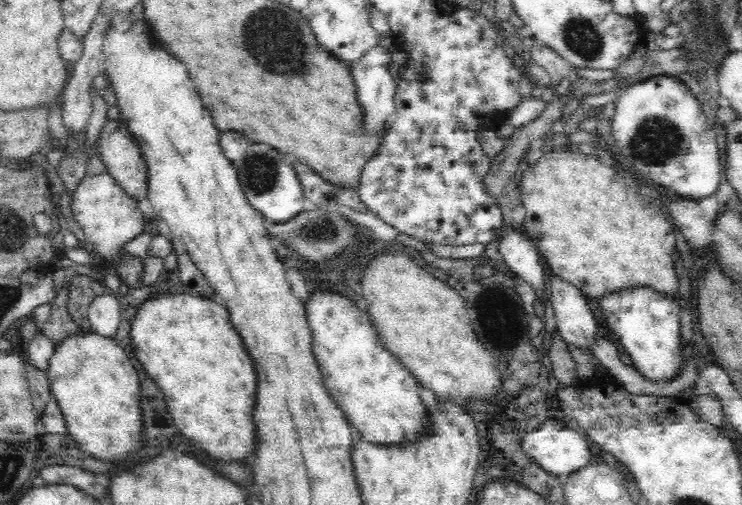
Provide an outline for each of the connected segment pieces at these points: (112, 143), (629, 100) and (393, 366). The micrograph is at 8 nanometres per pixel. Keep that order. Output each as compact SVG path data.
M107 118L94 147L116 184L136 201L146 198L146 167L122 122Z
M664 74L630 85L619 95L615 104L614 116L610 119L610 133L611 150L616 162L630 168L645 182L662 186L666 192L676 197L699 202L718 190L722 164L716 148L716 133L706 121L699 99L694 98L694 94L684 86L681 77Z
M312 290L305 300L305 317L312 334L312 355L321 372L323 383L337 407L344 413L346 420L361 440L390 444L409 441L419 436L427 423L425 405L423 404L416 377L400 364L388 349L380 343L376 330L372 327L366 311L354 306L354 302L338 292Z

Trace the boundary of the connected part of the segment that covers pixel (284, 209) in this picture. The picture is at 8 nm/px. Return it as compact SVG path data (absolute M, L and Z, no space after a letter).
M252 144L245 153L245 159L238 168L238 177L248 202L272 223L284 224L304 211L303 190L292 170L280 154L266 144Z

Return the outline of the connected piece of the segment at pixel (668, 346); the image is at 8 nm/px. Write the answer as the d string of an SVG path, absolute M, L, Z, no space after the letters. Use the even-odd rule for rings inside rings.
M648 285L621 288L600 295L600 308L606 316L610 332L614 332L631 357L632 366L646 378L671 381L683 367L681 356L681 330L678 313L680 307L675 296L656 292Z

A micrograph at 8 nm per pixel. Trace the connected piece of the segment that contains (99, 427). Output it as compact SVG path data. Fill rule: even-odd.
M92 330L64 336L55 344L45 374L67 433L82 450L102 460L124 460L122 454L138 446L140 387L122 343Z

